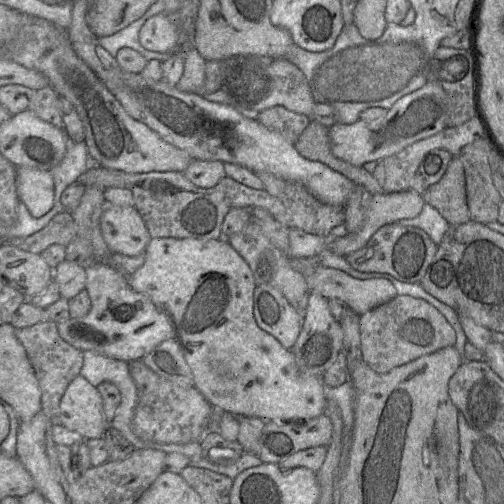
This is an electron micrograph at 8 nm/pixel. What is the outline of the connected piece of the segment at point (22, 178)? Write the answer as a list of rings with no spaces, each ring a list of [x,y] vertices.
[[[19,167],[16,175],[16,191],[30,215],[39,218],[54,206],[54,180],[50,171],[34,167]]]

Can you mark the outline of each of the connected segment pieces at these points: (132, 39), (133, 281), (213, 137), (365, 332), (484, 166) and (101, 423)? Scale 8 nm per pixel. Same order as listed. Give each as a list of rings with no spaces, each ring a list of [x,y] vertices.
[[[142,16],[138,20],[132,22],[126,28],[111,36],[98,37],[98,42],[113,57],[116,56],[120,49],[131,48],[140,53],[147,61],[158,60],[163,62],[172,57],[174,54],[181,52],[179,40],[177,41],[177,44],[170,50],[170,53],[168,51],[155,52],[145,49],[139,42],[139,31],[146,20],[147,19],[145,19],[145,16]]]
[[[151,238],[145,249],[143,265],[128,276],[128,279],[134,291],[146,295],[158,308],[169,315],[175,328],[174,338],[179,342],[184,358],[193,373],[194,386],[216,410],[231,413],[237,417],[258,417],[265,421],[305,421],[325,412],[326,387],[321,382],[321,376],[302,374],[297,367],[293,352],[284,348],[275,337],[257,325],[253,312],[253,294],[256,287],[253,273],[247,262],[225,239]]]
[[[123,72],[121,88],[113,92],[116,100],[134,119],[155,131],[164,141],[186,151],[193,160],[217,160],[243,166],[253,172],[270,172],[286,182],[297,182],[320,202],[333,206],[344,206],[356,184],[328,166],[309,160],[296,150],[281,134],[260,124],[256,119],[244,117],[232,106],[212,102],[197,93],[179,91],[165,80],[150,80],[140,73]]]
[[[397,295],[391,301],[360,316],[362,360],[376,373],[386,374],[394,368],[455,346],[456,332],[447,319],[425,300]]]
[[[483,135],[483,137],[481,137],[480,139],[472,142],[471,144],[466,145],[461,150],[461,152],[459,153],[458,156],[453,156],[453,157],[459,157],[461,159],[462,163],[463,163],[463,166],[464,166],[465,183],[466,183],[466,197],[467,197],[467,205],[468,205],[470,220],[474,221],[474,222],[481,223],[481,224],[485,224],[485,225],[487,225],[488,223],[497,221],[499,206],[500,206],[501,202],[503,201],[499,192],[497,191],[496,187],[494,186],[493,180],[492,180],[492,171],[491,171],[491,167],[490,167],[490,164],[489,164],[489,156],[490,156],[492,150],[493,150],[493,148],[491,147],[491,145],[489,143],[489,140],[487,139],[487,137],[485,135]]]
[[[78,375],[72,380],[61,398],[58,422],[67,429],[79,433],[85,440],[99,439],[109,426],[103,410],[103,402],[97,387]]]

